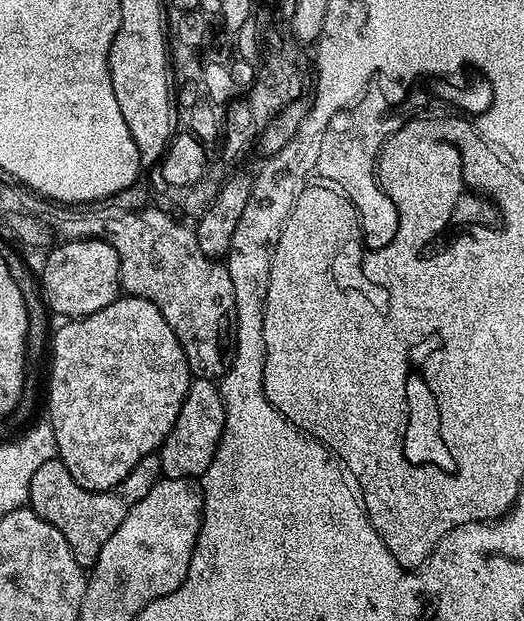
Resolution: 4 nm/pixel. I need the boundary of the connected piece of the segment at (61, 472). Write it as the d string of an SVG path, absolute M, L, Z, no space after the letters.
M161 455L145 456L132 470L132 474L128 474L124 482L120 482L109 492L89 492L79 486L76 478L68 474L62 461L55 458L44 462L44 466L40 466L36 474L32 474L28 504L36 515L56 526L60 534L64 534L64 542L68 542L76 562L84 570L89 570L94 567L96 558L100 558L104 542L108 542L108 538L116 534L116 526L124 522L128 510L132 510L132 506L136 506L136 502L140 502L140 498L144 498L148 490L152 490L152 486L158 483L161 476Z

